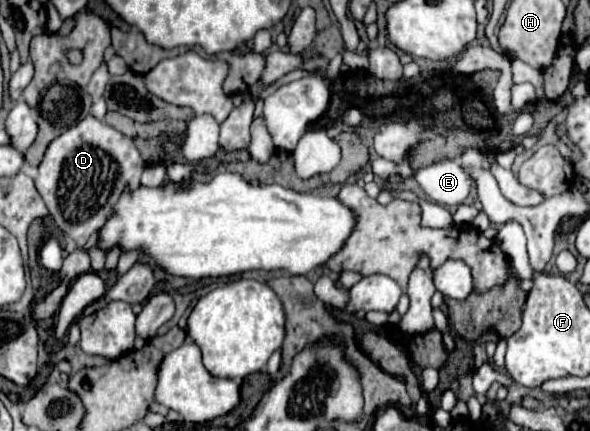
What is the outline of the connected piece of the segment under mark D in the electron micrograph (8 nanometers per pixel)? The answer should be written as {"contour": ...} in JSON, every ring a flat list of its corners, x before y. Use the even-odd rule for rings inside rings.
{"contour":[[86,116,82,122,78,122,54,142,50,142,42,164,38,166,36,190,44,198,56,226,62,228,62,232,66,232,76,242,78,250,70,252,64,258,64,266,60,270,62,284,42,302,36,304,36,320,52,316,58,310,62,298,66,296,70,280,90,270,90,256,84,250,84,244,114,214,114,204,120,200,122,192,140,188,140,176,144,168,146,164,144,160,140,164,140,152,134,140,126,138,118,130,92,116]]}

